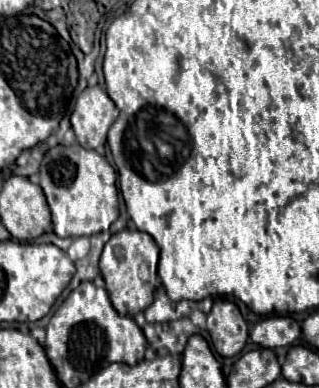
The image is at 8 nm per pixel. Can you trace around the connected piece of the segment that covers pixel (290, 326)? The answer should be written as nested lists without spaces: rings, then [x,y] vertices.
[[[268,317],[254,325],[250,339],[266,349],[284,347],[300,337],[300,325],[292,317]]]

